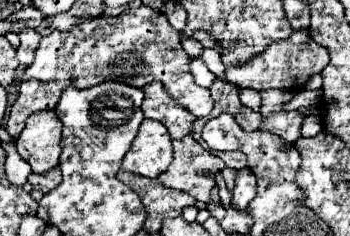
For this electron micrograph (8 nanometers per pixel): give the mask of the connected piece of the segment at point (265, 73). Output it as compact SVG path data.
M306 29L294 31L292 37L284 41L272 43L262 55L254 57L252 61L238 65L238 67L228 67L226 69L226 79L230 83L236 83L238 87L250 87L256 91L266 91L266 89L290 89L290 91L300 91L308 79L316 73L322 73L322 69L328 65L328 49L320 47L316 41L312 41L310 33Z

